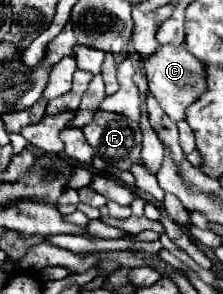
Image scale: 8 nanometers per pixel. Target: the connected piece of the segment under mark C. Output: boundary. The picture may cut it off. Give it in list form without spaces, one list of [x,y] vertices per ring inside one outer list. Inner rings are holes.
[[[159,46],[159,50],[149,56],[145,68],[147,68],[149,92],[157,98],[163,112],[173,122],[185,120],[187,106],[193,104],[207,88],[203,62],[199,62],[195,56],[191,56],[183,46]]]

